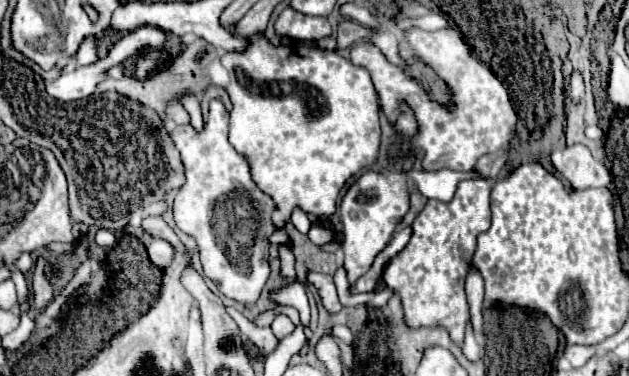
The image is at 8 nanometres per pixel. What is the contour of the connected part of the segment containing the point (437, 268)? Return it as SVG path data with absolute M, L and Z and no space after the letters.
M468 179L462 181L456 189L456 195L450 203L442 203L442 201L428 201L426 209L416 217L416 221L412 223L414 235L410 239L410 243L404 247L404 251L400 251L386 267L384 271L384 281L388 287L392 287L400 297L402 297L402 305L404 305L404 315L406 315L406 323L410 327L422 327L422 325L442 325L448 329L450 337L454 343L462 345L464 341L464 325L470 319L468 313L468 301L466 301L466 293L464 293L464 281L466 275L472 267L472 255L476 249L476 237L478 233L486 231L490 227L490 191L492 185L496 183L496 179L484 181L484 179Z

